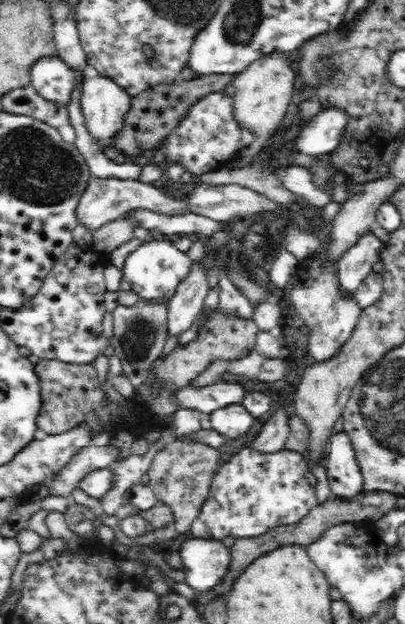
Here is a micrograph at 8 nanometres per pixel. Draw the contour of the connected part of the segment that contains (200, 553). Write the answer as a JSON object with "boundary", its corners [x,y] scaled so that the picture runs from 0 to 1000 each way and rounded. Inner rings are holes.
{"boundary":[[[472,862],[442,877],[457,933],[481,946],[516,947],[556,925],[565,875],[548,865]]]}

